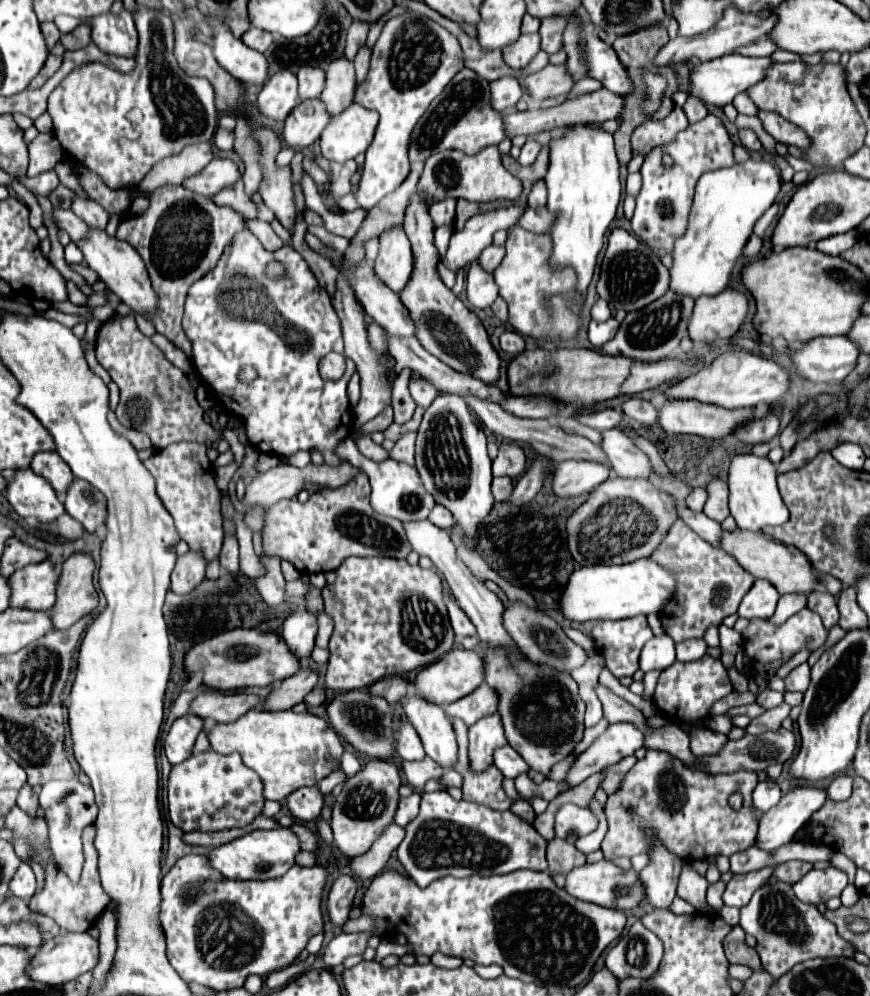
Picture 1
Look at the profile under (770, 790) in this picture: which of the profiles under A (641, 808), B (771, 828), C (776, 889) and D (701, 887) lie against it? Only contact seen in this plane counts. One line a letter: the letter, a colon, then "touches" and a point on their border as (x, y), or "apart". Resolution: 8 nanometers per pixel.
A: touches (752, 793)
B: touches (774, 806)
C: apart
D: apart

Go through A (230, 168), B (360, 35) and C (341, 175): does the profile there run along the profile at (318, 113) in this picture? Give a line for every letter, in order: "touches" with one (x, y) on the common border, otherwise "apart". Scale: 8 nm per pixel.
A: apart
B: apart
C: apart

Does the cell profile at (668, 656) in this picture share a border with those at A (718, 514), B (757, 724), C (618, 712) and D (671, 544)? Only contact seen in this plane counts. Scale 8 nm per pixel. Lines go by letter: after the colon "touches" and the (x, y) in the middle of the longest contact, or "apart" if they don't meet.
A: apart
B: apart
C: apart
D: touches (670, 638)

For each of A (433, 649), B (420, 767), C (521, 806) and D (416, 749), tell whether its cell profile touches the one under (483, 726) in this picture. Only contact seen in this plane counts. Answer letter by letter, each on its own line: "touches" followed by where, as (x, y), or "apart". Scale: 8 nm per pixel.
A: apart
B: apart
C: apart
D: apart

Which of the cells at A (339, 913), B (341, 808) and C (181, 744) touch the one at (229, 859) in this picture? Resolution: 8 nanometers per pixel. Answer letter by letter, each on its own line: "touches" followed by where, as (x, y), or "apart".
A: apart
B: apart
C: apart

